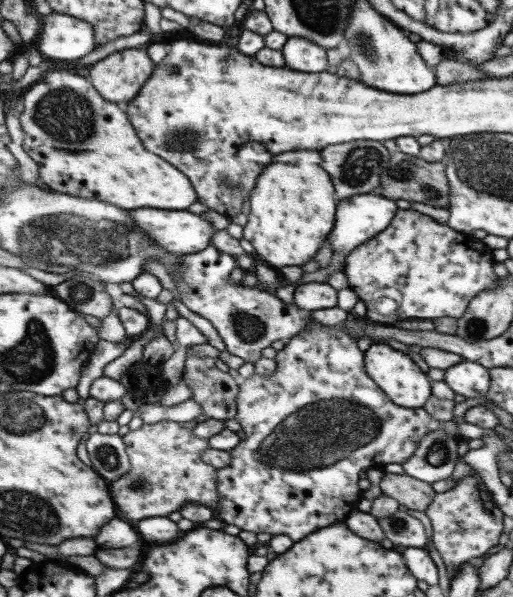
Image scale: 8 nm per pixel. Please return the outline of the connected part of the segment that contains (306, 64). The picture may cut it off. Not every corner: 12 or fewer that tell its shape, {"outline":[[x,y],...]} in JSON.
{"outline":[[291,36],[281,48],[285,67],[326,70],[325,49]]}

